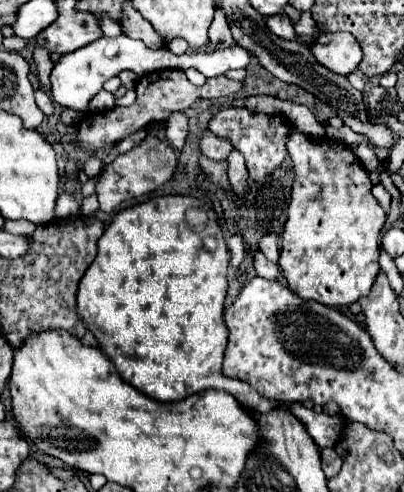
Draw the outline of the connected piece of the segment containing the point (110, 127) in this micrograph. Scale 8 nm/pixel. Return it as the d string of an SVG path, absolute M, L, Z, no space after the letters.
M165 69L165 71L145 75L137 83L137 99L133 105L115 107L99 115L89 115L87 121L79 123L81 147L89 153L95 153L97 149L103 149L107 143L115 143L143 129L147 123L155 123L155 121L159 123L159 121L165 121L173 111L185 111L187 107L195 103L195 99L201 99L201 89L191 85L191 81L179 69Z

